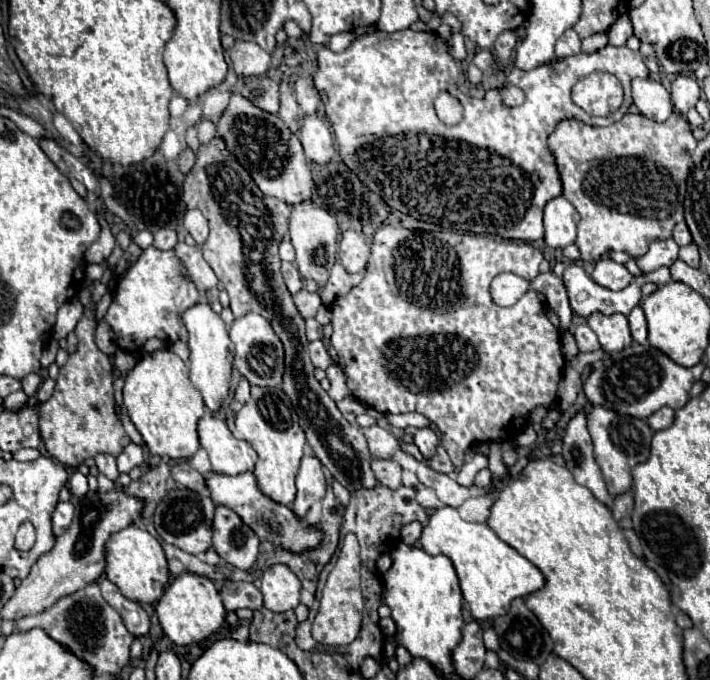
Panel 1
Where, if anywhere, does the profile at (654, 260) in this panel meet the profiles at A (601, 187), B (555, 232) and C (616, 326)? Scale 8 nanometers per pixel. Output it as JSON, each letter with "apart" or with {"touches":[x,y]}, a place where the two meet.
{"A":{"touches":[649,246]},"B":"apart","C":"apart"}

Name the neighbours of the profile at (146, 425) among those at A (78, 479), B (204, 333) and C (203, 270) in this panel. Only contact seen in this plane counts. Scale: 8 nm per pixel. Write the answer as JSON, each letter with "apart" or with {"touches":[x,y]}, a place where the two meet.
{"A":"apart","B":{"touches":[195,387]},"C":"apart"}

